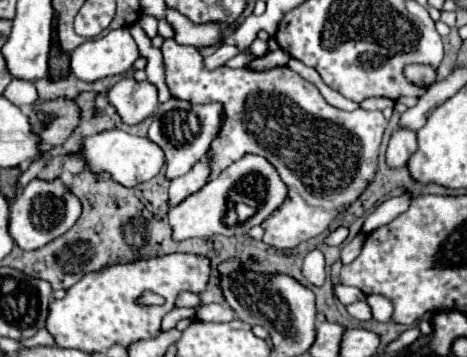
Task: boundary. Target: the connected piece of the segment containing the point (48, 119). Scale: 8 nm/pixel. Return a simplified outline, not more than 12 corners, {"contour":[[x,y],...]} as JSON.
{"contour":[[73,99],[33,105],[29,121],[41,151],[71,137],[81,121]]}

